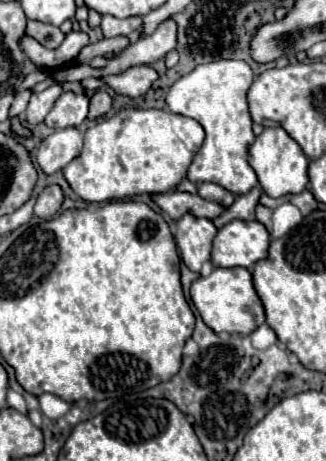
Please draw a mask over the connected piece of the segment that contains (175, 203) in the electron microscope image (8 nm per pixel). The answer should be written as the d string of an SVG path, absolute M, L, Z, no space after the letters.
M180 191L150 195L150 199L162 209L162 213L166 213L168 217L172 217L174 221L178 221L178 219L180 219L182 215L186 215L186 213L192 213L192 215L196 215L196 217L214 219L214 217L218 217L218 215L224 211L218 203L204 201L200 195L180 193Z

